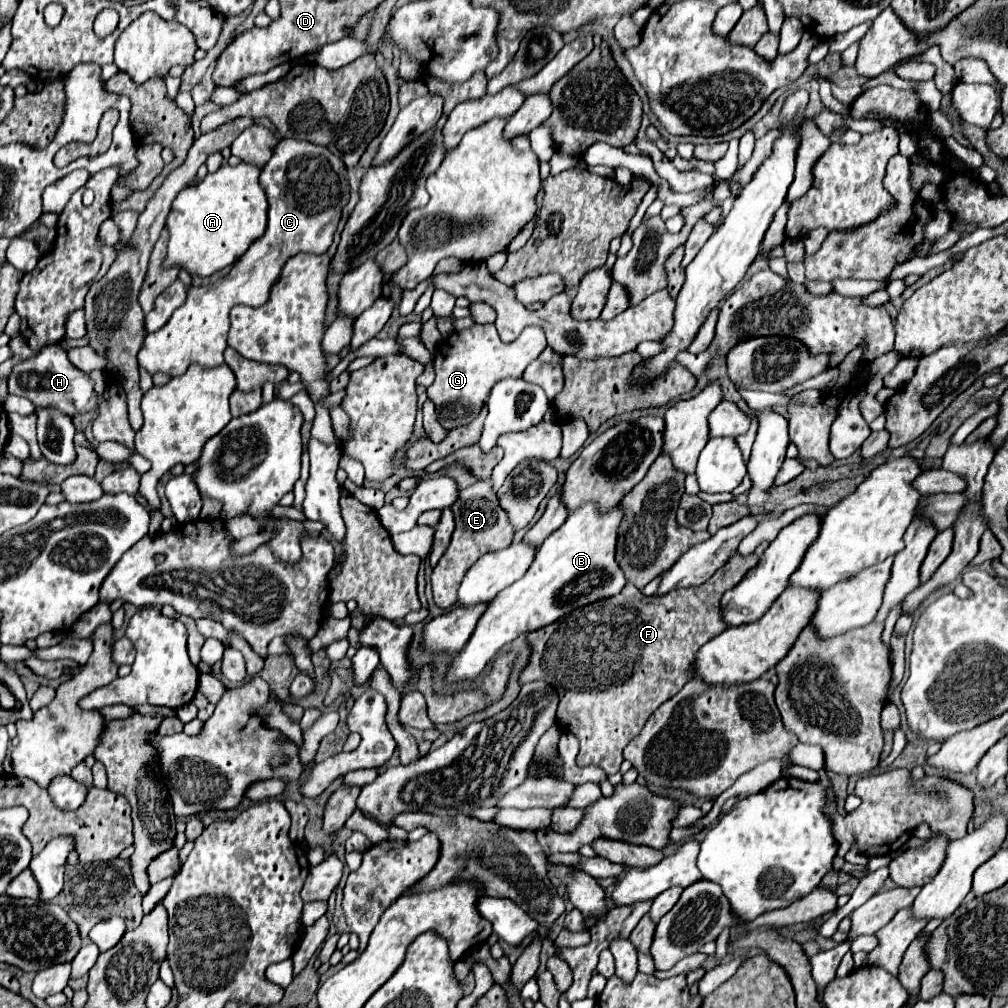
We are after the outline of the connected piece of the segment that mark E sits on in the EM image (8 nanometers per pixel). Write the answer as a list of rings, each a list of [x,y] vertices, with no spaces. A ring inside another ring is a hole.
[[[488,479],[478,481],[470,487],[466,487],[464,491],[460,491],[458,501],[452,505],[452,511],[456,515],[456,529],[454,529],[450,547],[446,549],[442,559],[436,563],[431,575],[433,599],[442,609],[448,609],[456,603],[456,589],[458,589],[464,573],[478,561],[478,557],[482,557],[488,551],[504,549],[512,543],[514,529],[508,523],[506,513],[498,505],[498,499],[490,487],[492,487],[492,483]]]

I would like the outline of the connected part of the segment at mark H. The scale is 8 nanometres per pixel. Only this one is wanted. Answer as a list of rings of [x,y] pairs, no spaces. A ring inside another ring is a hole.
[[[50,345],[48,349],[42,349],[28,361],[18,363],[8,379],[8,391],[30,399],[36,407],[60,407],[60,411],[64,411],[64,415],[70,417],[88,413],[98,403],[92,379],[88,377],[88,373],[80,371],[68,361],[68,355],[60,345]]]

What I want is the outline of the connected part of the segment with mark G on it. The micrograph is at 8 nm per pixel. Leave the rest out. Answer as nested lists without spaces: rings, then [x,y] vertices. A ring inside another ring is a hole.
[[[492,323],[454,331],[448,339],[440,343],[436,351],[436,381],[428,387],[428,397],[436,405],[440,425],[444,425],[444,429],[468,425],[480,413],[492,387],[506,377],[520,379],[524,369],[542,353],[544,347],[546,337],[540,327],[526,327],[512,343],[500,341],[496,325]]]

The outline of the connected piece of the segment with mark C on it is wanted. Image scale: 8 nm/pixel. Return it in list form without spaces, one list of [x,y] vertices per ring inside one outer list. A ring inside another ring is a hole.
[[[280,139],[272,157],[262,167],[260,185],[268,199],[268,225],[264,235],[250,245],[228,275],[210,285],[192,287],[188,291],[190,299],[172,313],[170,321],[162,329],[146,335],[138,353],[138,365],[150,375],[166,373],[168,377],[178,377],[184,375],[192,363],[206,369],[222,365],[228,345],[230,309],[234,305],[264,305],[270,287],[290,257],[300,251],[326,253],[332,245],[350,191],[346,165],[340,157],[308,141]]]

